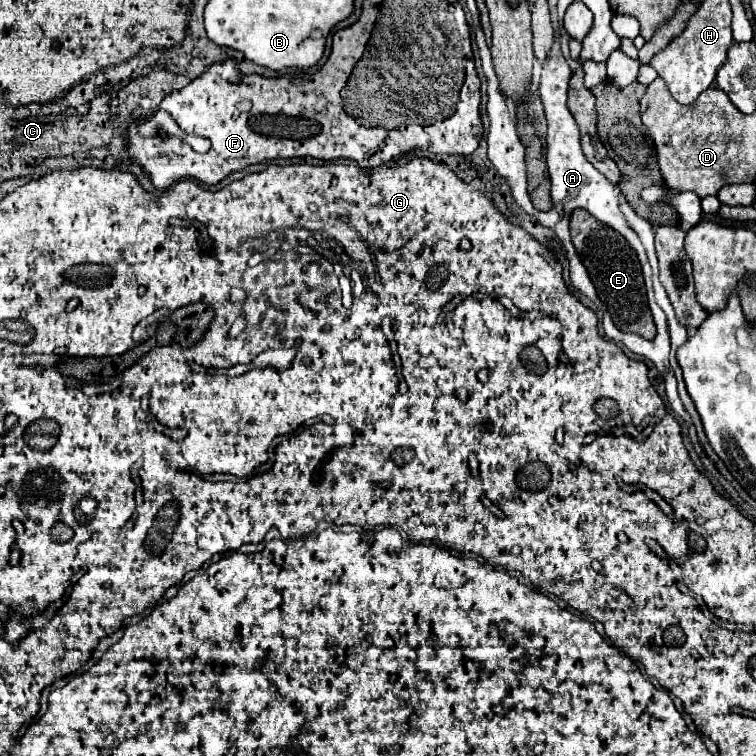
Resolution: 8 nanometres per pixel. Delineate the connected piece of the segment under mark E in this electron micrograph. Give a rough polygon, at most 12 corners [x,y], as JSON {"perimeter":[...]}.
{"perimeter":[[588,211],[572,243],[620,331],[656,335],[634,249]]}

